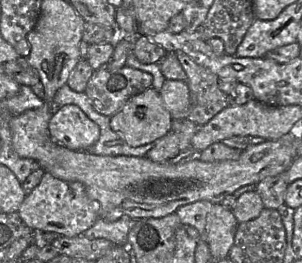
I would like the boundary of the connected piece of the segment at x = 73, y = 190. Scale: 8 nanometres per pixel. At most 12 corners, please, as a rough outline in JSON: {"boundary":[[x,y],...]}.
{"boundary":[[47,172],[17,213],[34,233],[82,235],[99,219],[82,183]]}

